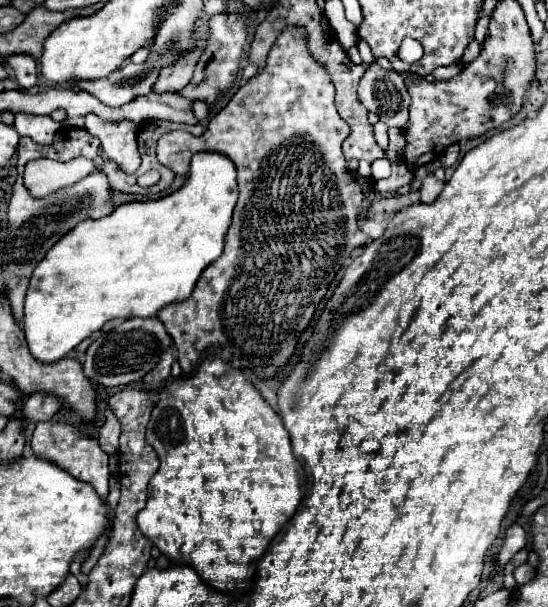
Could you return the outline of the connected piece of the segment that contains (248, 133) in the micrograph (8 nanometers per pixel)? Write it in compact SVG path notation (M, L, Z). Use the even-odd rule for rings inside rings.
M289 26L283 30L283 34L275 40L269 56L267 56L267 62L265 62L265 68L253 76L251 80L247 80L239 92L231 98L231 102L217 114L211 118L209 126L207 126L207 132L199 138L191 136L191 134L185 134L185 132L169 132L169 134L163 134L157 142L157 160L167 166L169 170L173 170L177 176L189 176L189 162L191 162L191 156L197 154L197 152L219 152L219 154L225 154L227 158L233 160L235 168L237 168L237 184L239 184L239 202L233 210L233 220L231 220L231 226L229 226L229 232L225 234L225 248L223 248L223 254L219 256L219 260L215 260L209 268L205 268L205 272L201 274L193 294L183 300L183 302L177 302L177 304L167 304L165 308L161 308L161 312L157 314L157 318L165 324L167 332L171 334L175 346L177 346L177 362L181 364L183 372L185 374L193 374L195 368L197 368L197 362L199 362L199 356L209 348L209 346L231 346L235 350L231 350L231 356L237 356L241 360L241 368L243 370L253 370L253 376L257 378L273 378L281 372L283 366L287 366L287 362L293 358L295 354L295 348L297 348L297 340L299 340L299 334L309 326L309 322L313 320L315 312L317 312L317 306L323 302L323 298L327 296L327 288L331 286L333 278L337 276L337 272L349 262L351 258L351 252L359 246L365 246L367 242L367 236L359 230L357 226L357 220L359 220L359 214L361 212L367 212L373 198L375 198L375 182L371 178L363 178L359 176L357 172L349 172L347 168L347 160L341 152L341 144L343 140L349 136L349 124L337 114L335 110L335 104L333 104L333 98L335 98L335 86L331 82L331 76L325 72L325 66L321 66L309 52L307 48L307 32L303 26ZM235 274L237 274L237 318L235 318L235 310L233 310L233 298L231 298L231 286L235 282Z

